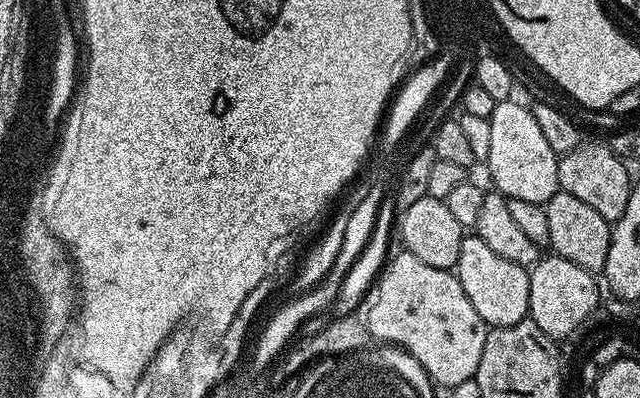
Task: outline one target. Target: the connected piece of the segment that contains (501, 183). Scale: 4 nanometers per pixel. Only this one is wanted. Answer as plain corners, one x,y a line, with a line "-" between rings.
507,100
495,105
490,117
492,140
490,142
485,169
490,169
493,189
506,195
507,199
532,200
546,203
560,188
558,184
559,155
552,152
540,124
532,116
529,105

